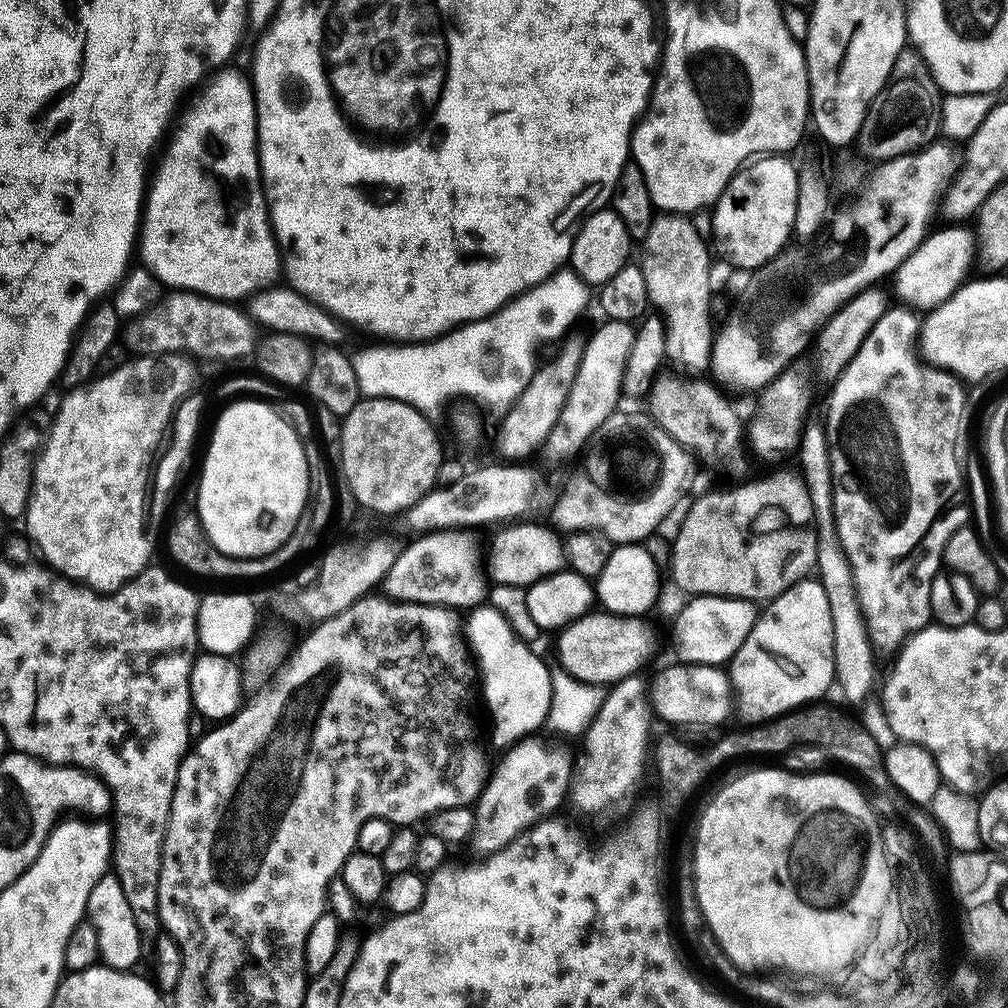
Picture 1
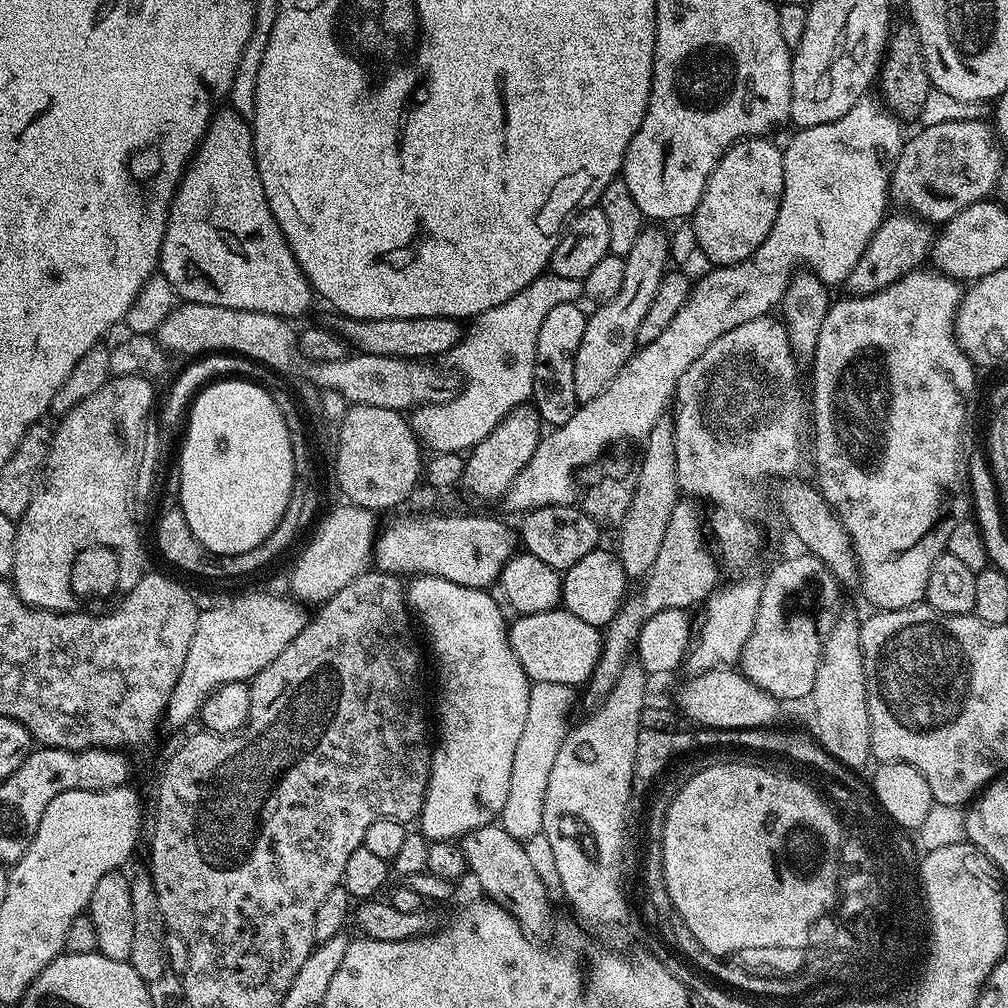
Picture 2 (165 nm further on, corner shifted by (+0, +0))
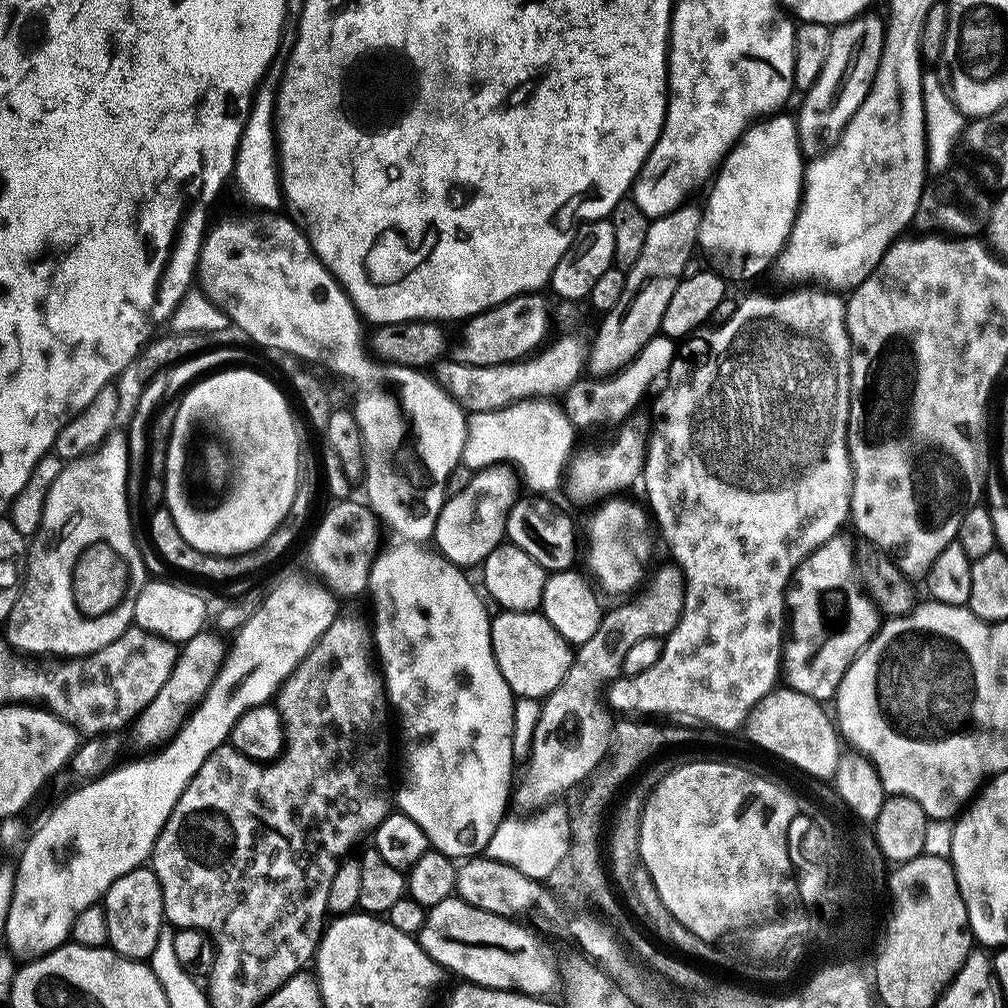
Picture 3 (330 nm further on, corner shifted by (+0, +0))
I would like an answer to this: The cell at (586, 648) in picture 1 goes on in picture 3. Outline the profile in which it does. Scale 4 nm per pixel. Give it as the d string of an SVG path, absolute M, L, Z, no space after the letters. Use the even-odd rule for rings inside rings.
M500 610L497 613L492 616L492 649L498 670L502 670L502 678L506 678L512 695L525 700L540 700L548 696L564 681L570 670L573 645L564 640L539 611Z

